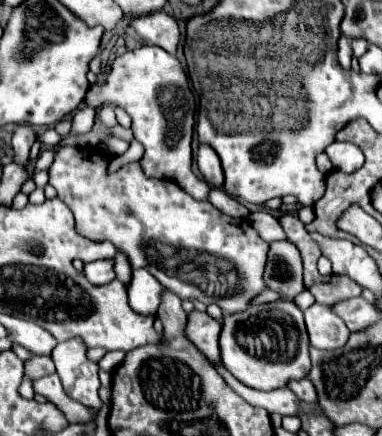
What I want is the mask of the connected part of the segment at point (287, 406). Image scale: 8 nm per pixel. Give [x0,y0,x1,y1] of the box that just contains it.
[214,364,302,416]

